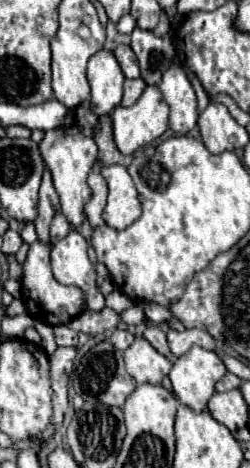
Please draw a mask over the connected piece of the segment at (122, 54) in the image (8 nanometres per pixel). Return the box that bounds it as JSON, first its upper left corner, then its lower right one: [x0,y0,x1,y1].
[114,44,140,78]

